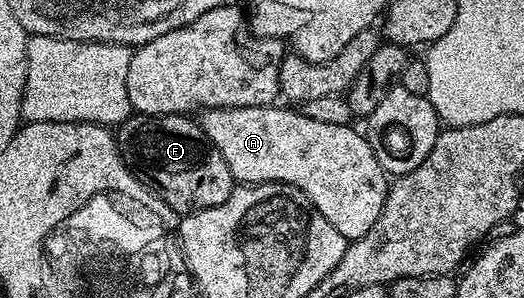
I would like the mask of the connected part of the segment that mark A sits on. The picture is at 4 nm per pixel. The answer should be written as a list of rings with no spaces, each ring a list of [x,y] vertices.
[[[270,104],[205,108],[200,111],[199,125],[201,131],[208,136],[210,144],[221,153],[223,160],[227,160],[227,168],[231,168],[238,183],[282,182],[294,186],[309,197],[309,203],[325,217],[327,224],[331,224],[331,228],[335,228],[335,232],[342,234],[346,240],[367,236],[367,232],[375,228],[379,212],[383,212],[383,204],[391,185],[368,137],[362,131],[361,135],[359,131],[353,130],[352,125],[323,124],[309,119],[296,109],[280,110],[279,107],[280,105]]]

